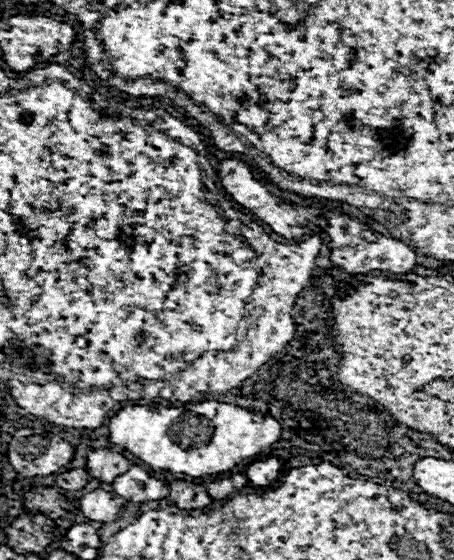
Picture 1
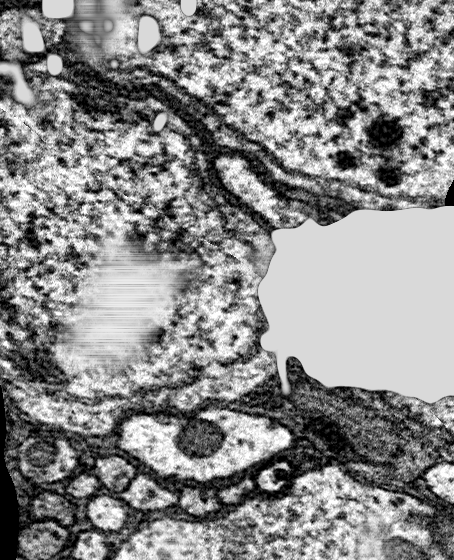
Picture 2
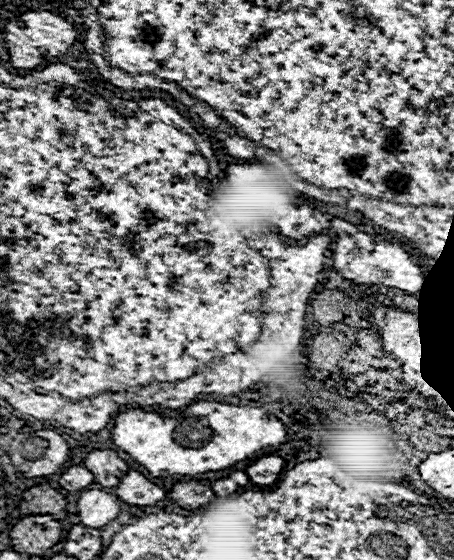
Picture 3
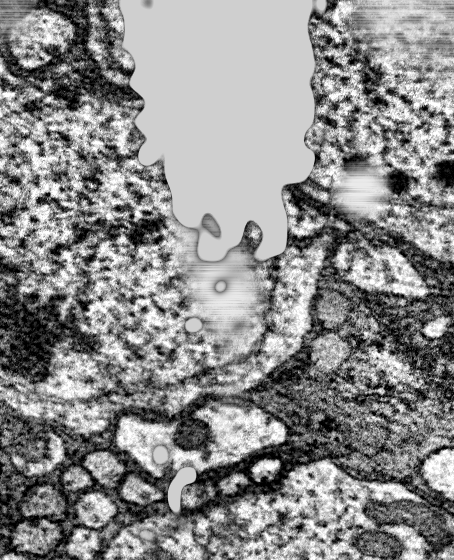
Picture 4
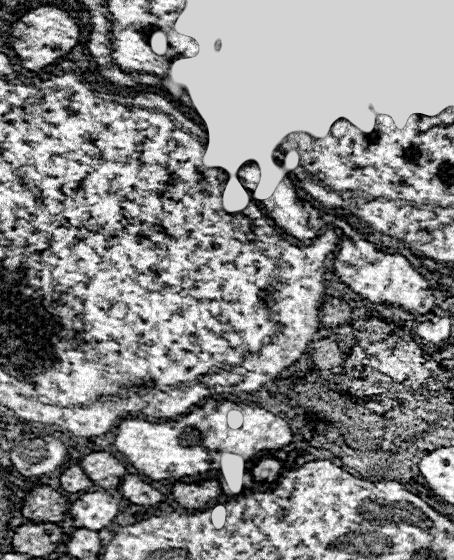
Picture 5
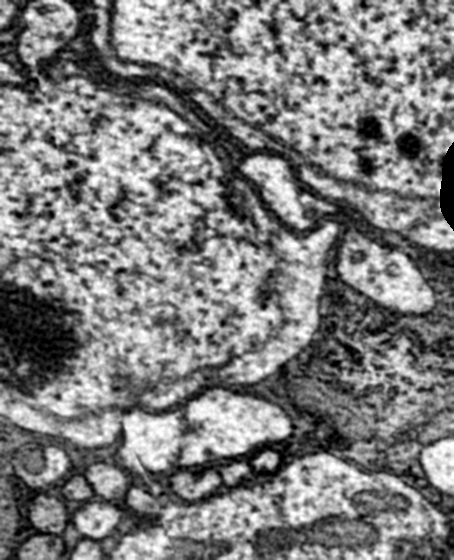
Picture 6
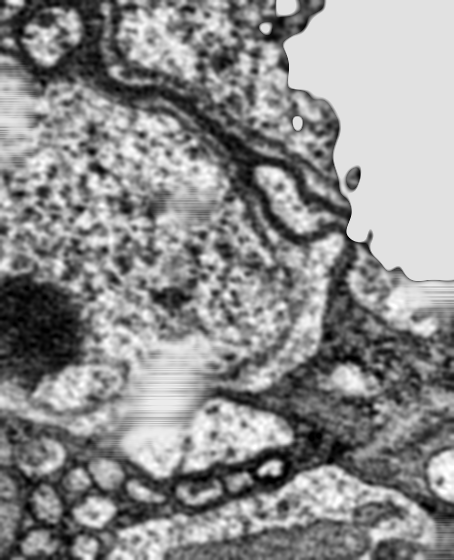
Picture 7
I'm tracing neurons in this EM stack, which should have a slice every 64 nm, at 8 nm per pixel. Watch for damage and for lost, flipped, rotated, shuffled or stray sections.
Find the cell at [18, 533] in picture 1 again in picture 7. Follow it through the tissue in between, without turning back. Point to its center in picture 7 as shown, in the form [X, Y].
[37, 543]

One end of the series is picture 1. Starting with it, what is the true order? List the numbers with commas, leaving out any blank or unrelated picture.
1, 2, 3, 4, 5, 6, 7

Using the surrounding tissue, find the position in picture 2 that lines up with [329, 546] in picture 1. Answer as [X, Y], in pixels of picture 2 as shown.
[337, 553]

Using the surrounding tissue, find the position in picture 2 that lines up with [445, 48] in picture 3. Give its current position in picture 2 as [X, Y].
[437, 41]

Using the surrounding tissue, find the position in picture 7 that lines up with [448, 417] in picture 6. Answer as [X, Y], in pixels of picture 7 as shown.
[450, 426]

